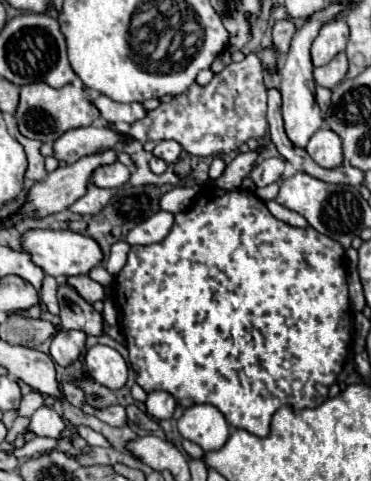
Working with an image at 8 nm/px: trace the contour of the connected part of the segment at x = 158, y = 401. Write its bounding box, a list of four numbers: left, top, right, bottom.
[146,391,176,419]

